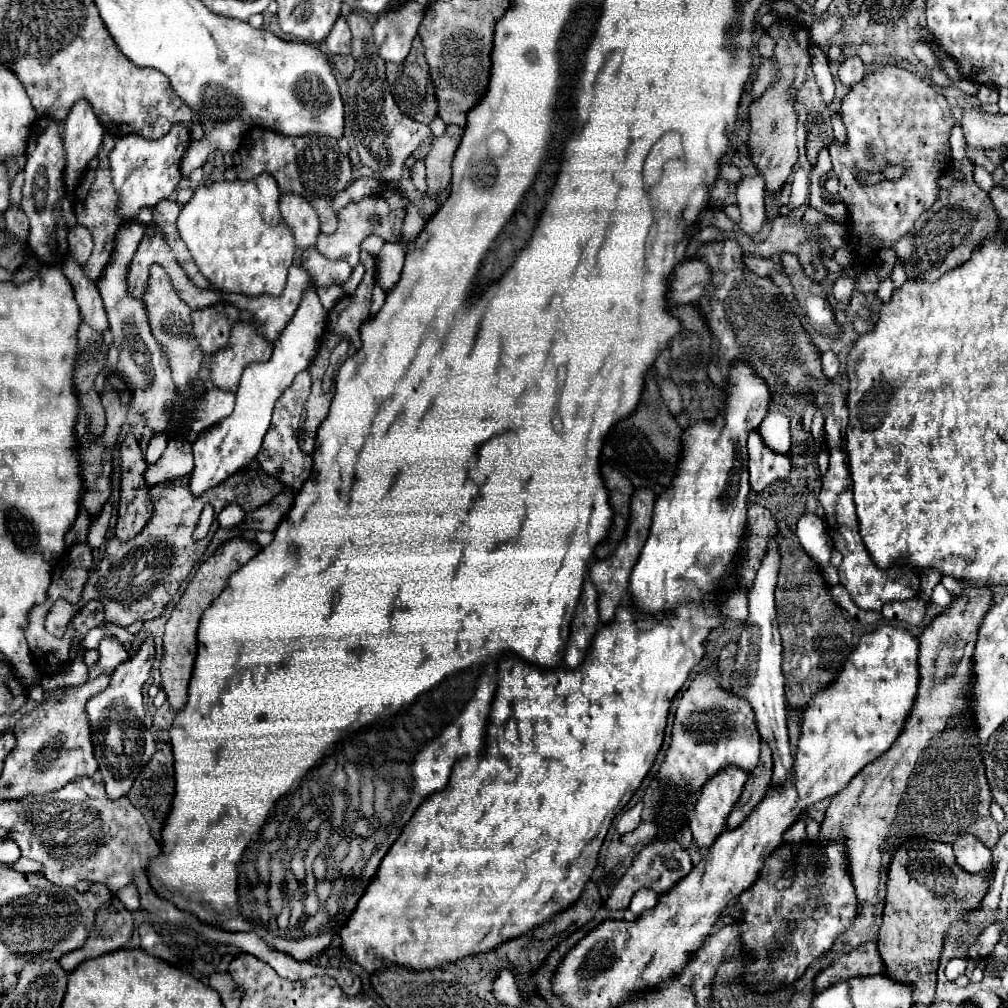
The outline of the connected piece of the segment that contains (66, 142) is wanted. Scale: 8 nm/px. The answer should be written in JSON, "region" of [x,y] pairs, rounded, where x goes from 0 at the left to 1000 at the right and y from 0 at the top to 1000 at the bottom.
{"region":[[[78,99],[64,119],[63,133],[63,147],[66,153],[63,179],[66,188],[72,188],[78,183],[80,175],[86,169],[86,163],[98,153],[102,135],[104,127],[96,119],[94,111],[84,99]]]}

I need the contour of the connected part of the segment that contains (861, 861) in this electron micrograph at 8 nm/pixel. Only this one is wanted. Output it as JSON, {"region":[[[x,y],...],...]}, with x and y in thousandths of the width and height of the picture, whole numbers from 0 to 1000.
{"region":[[[957,583],[955,591],[947,593],[945,599],[930,611],[912,633],[912,685],[910,694],[900,710],[898,722],[894,730],[886,736],[886,740],[872,750],[868,756],[860,758],[844,778],[840,778],[832,788],[824,792],[824,798],[818,806],[818,813],[814,817],[813,831],[814,833],[830,833],[838,831],[840,847],[844,855],[846,879],[852,887],[878,887],[880,875],[880,857],[888,843],[894,839],[896,831],[918,831],[928,835],[947,835],[951,827],[955,827],[953,808],[957,806],[957,827],[965,827],[971,831],[981,843],[985,843],[991,833],[989,815],[981,808],[983,786],[977,772],[977,760],[973,754],[973,744],[969,738],[969,726],[965,722],[961,710],[959,683],[963,679],[963,651],[969,637],[969,627],[973,615],[977,613],[983,601],[985,587],[983,583]]]}

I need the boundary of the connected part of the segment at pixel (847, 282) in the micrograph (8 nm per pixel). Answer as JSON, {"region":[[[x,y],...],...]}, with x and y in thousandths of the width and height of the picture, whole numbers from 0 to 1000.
{"region":[[[834,274],[830,280],[828,280],[828,296],[830,298],[842,298],[844,292],[846,292],[846,286],[848,286],[848,276],[846,274]]]}

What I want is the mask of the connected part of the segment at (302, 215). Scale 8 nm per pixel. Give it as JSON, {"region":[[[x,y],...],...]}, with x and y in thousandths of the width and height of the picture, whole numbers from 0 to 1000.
{"region":[[[279,192],[279,212],[291,230],[293,246],[311,246],[316,234],[316,216],[311,204],[295,192]]]}

